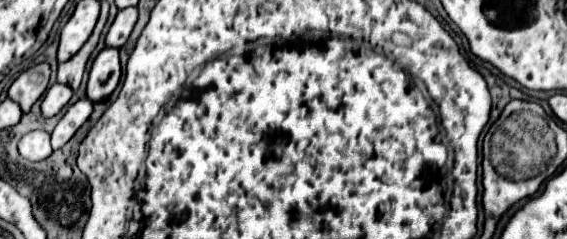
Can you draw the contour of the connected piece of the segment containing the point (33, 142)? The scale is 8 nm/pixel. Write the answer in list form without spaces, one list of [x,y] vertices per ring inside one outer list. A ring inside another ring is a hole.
[[[31,131],[19,141],[19,153],[21,157],[29,161],[43,161],[51,155],[51,145],[49,145],[49,133],[45,131]]]

